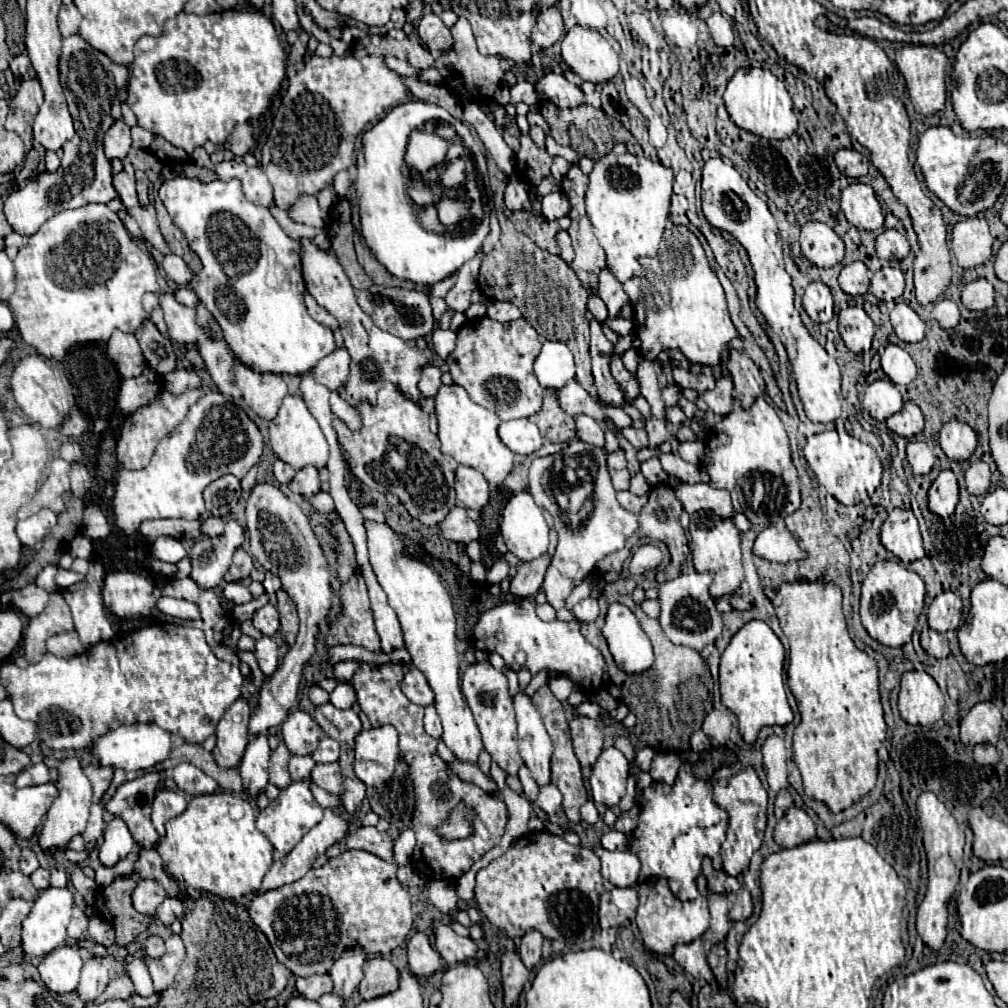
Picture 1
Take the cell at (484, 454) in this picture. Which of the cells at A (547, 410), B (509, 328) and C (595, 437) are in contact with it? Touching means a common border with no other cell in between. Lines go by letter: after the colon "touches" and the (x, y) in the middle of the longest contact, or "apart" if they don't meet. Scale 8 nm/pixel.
A: apart
B: touches (476, 402)
C: apart

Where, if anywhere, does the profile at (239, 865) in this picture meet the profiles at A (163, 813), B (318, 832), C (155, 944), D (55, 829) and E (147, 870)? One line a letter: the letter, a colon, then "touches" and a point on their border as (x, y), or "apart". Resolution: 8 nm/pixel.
A: touches (174, 818)
B: touches (263, 877)
C: apart
D: apart
E: touches (167, 871)

